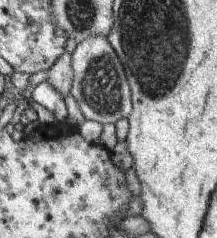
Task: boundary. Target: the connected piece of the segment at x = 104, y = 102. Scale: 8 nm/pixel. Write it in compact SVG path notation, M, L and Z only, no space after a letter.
M93 34L79 42L72 53L72 68L74 78L70 92L87 120L105 125L128 117L132 110L132 91L122 61L108 36Z

